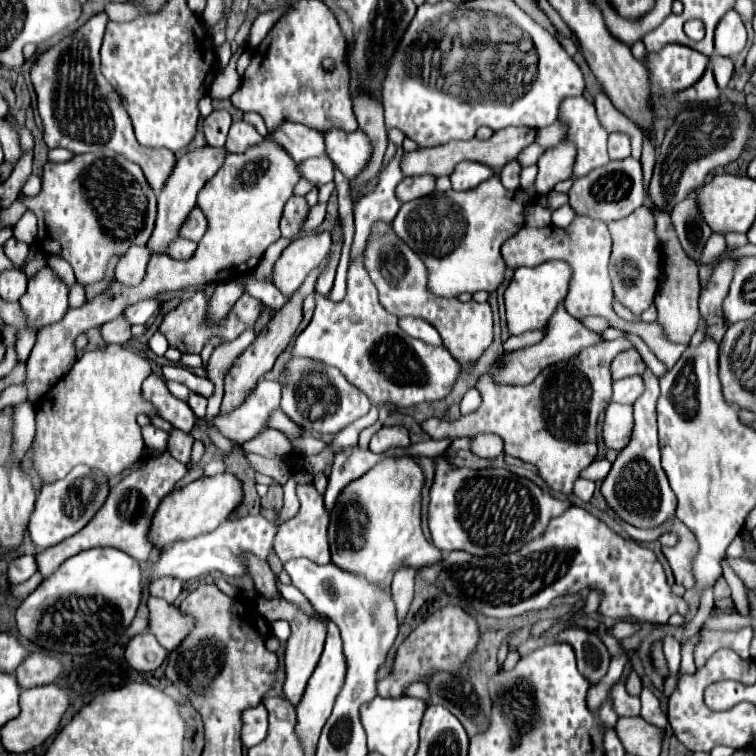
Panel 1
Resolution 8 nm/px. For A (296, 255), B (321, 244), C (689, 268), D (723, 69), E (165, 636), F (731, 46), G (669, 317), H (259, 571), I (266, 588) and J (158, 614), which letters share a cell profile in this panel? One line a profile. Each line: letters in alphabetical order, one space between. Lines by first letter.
A B
C G
D
E J
F
H I

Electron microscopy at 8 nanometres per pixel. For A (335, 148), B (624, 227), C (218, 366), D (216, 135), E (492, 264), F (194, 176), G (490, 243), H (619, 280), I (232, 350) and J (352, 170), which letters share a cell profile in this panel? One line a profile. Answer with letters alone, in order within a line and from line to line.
A J
B H
C I
D
E G
F

